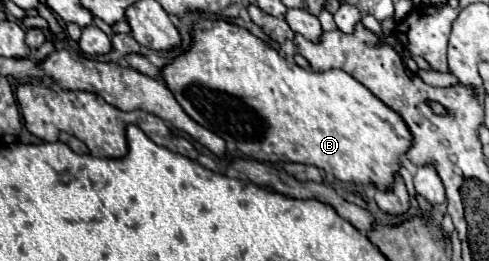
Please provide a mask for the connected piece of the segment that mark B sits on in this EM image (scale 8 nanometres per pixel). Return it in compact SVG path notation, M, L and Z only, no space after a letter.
M198 19L190 37L192 43L188 51L168 61L160 69L160 77L174 93L180 107L198 125L220 135L224 141L234 143L240 153L258 161L316 165L340 181L360 185L372 183L380 189L386 189L392 183L392 173L398 171L400 159L412 143L410 131L396 111L376 99L354 77L340 69L324 73L302 69L294 59L280 57L266 41L228 19Z

